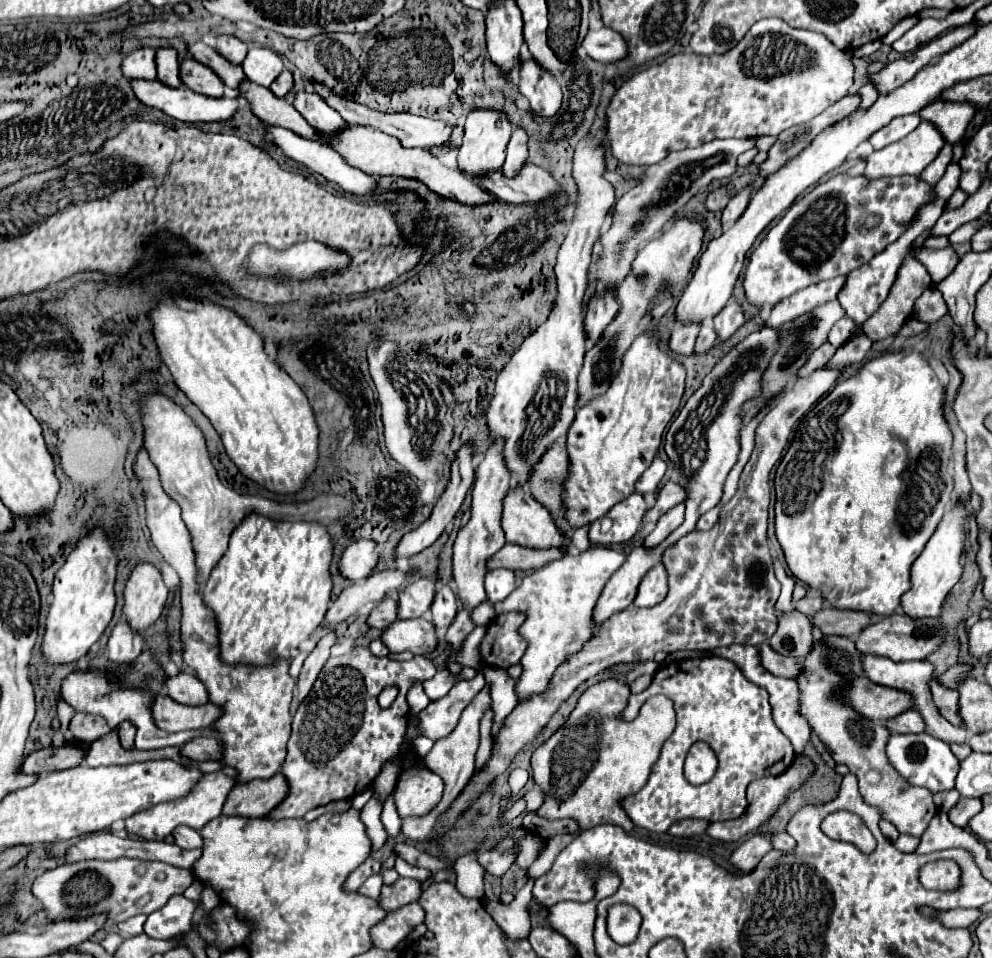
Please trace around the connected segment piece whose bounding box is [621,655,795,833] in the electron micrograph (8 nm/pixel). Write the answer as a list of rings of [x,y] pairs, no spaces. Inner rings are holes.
[[[709,655],[669,661],[669,665],[663,665],[655,673],[653,683],[643,693],[629,695],[621,721],[633,721],[639,715],[641,705],[653,695],[665,695],[673,701],[677,711],[677,727],[667,743],[663,743],[661,755],[653,765],[645,787],[621,801],[621,807],[635,827],[665,833],[671,823],[685,817],[708,822],[736,819],[739,813],[745,811],[747,785],[753,779],[783,773],[795,759],[791,741],[773,723],[767,691],[749,683],[729,659]],[[697,741],[709,743],[719,761],[715,777],[703,785],[691,785],[683,775],[687,751]]]

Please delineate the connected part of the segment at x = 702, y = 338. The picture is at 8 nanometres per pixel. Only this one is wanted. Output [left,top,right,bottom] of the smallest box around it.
[695,321,717,353]

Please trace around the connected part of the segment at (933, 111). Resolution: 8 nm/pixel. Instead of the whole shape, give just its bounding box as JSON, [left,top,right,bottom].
[921,101,975,143]

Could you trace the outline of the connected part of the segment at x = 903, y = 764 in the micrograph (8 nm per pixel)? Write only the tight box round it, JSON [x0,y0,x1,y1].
[887,733,959,795]

